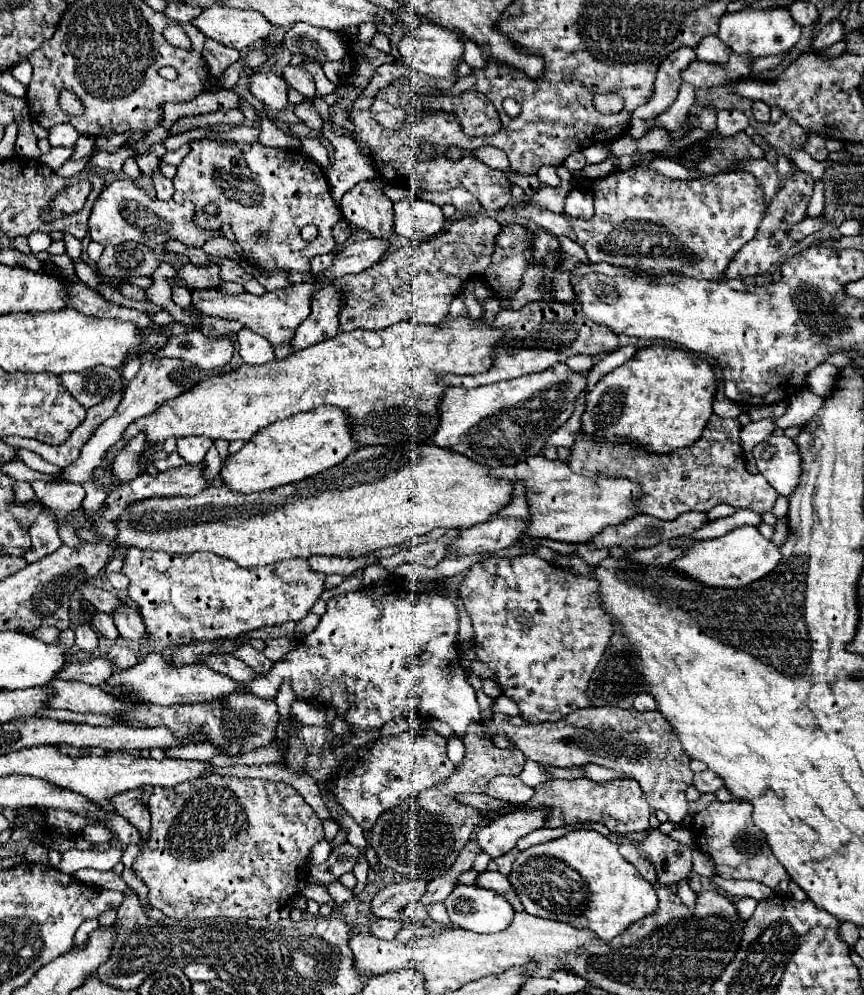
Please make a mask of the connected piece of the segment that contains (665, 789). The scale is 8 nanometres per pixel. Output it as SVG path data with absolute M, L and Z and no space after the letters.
M588 707L570 713L558 723L544 725L526 723L522 717L494 715L490 721L482 721L482 727L488 737L498 731L506 733L526 759L540 761L544 765L572 767L596 763L624 773L628 779L636 779L640 783L650 807L664 811L672 823L680 823L688 817L688 801L684 793L692 785L694 775L688 767L690 757L682 751L678 737L658 711L638 713L634 709L620 707Z

